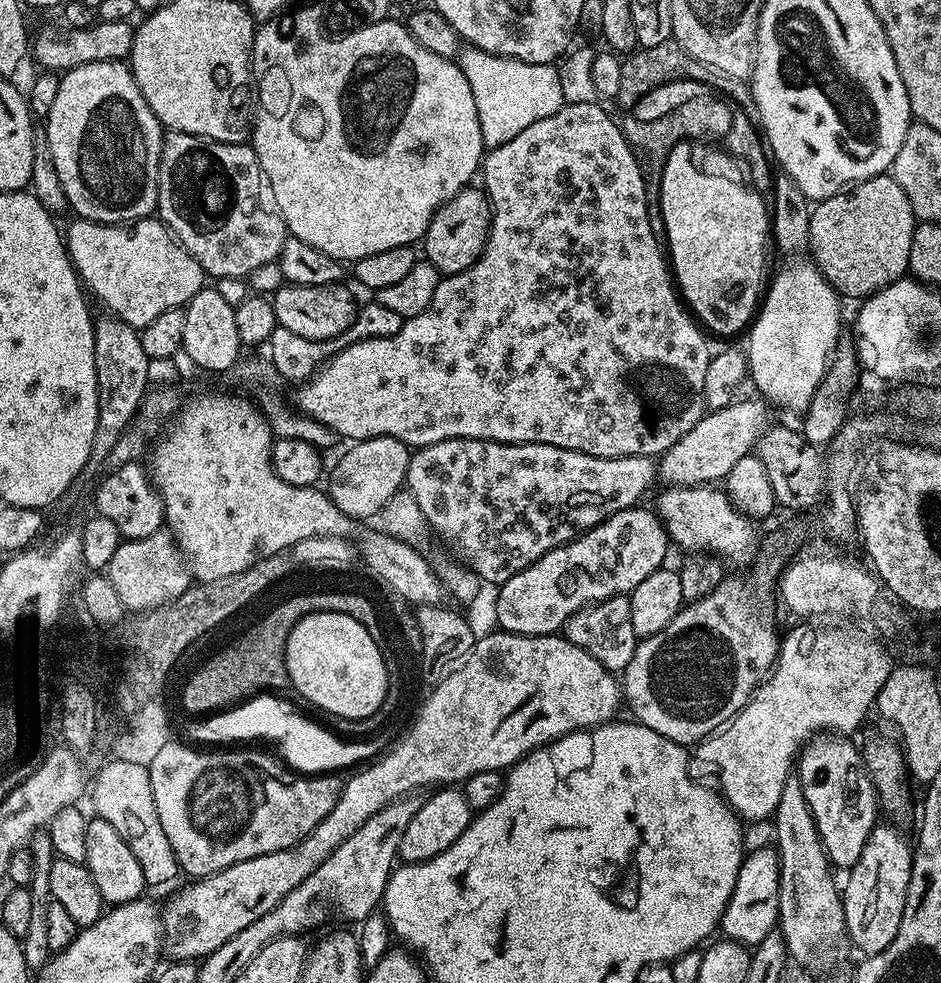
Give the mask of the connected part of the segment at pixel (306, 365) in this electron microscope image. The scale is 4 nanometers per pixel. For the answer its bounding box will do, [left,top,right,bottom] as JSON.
[267,302,405,382]

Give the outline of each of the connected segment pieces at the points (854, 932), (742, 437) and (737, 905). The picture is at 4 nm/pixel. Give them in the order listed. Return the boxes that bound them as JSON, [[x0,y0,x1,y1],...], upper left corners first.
[[843,822,913,956],[658,399,770,488],[719,847,780,946]]

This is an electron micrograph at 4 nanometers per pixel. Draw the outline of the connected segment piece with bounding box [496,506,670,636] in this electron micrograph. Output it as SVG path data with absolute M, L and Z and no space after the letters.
M645 506L627 508L618 514L608 516L598 526L594 526L588 532L577 536L575 540L571 540L568 544L563 544L560 548L550 550L541 560L535 560L529 568L522 570L518 574L514 574L514 578L510 578L505 584L499 585L497 592L500 593L496 596L496 620L500 624L497 625L499 625L503 631L513 632L519 636L550 636L559 633L561 629L567 625L569 618L571 618L574 613L581 612L583 608L588 607L589 604L601 604L603 600L609 600L615 596L628 596L637 586L641 585L645 578L650 578L650 574L654 574L658 569L665 567L667 560L664 559L668 556L668 548L670 549L668 531L664 529L664 523L660 521L655 511L653 511L651 507L644 507Z

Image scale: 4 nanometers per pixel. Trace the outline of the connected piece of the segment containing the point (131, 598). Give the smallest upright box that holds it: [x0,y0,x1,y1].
[106,530,190,614]

